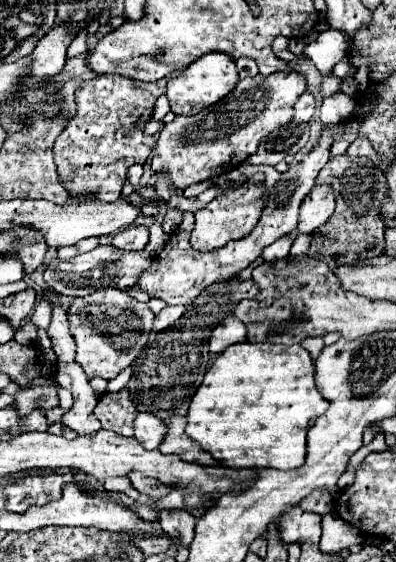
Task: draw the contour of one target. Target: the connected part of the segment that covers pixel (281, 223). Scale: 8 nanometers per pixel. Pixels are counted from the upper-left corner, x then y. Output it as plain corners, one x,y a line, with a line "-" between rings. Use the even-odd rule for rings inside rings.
328,124
322,130
320,140
302,158
302,162
298,162
294,168
286,170
282,174
282,178
268,190
266,208
264,208
264,212
260,216
260,222
252,230
252,234
248,234
242,240
228,242
220,250
214,250
214,252
198,252
198,250
192,250
192,246
190,246
190,233
194,227
194,214
188,211
184,212
180,226
172,232
172,236
166,242
164,250
154,258
152,268
142,274
142,278
140,278
140,282
136,286
140,290
148,292
150,296
156,296
156,298
164,300
166,304
190,304
210,284
220,282
220,280
224,280
228,276
234,276
234,274
242,272
244,268
248,268
262,254
262,250
268,244
272,244
274,240
278,240
284,234
290,234
298,226
298,208
300,208
302,200
306,198
306,194
314,188
318,172
330,160
330,146
334,142
330,130
336,130
336,126
334,124

